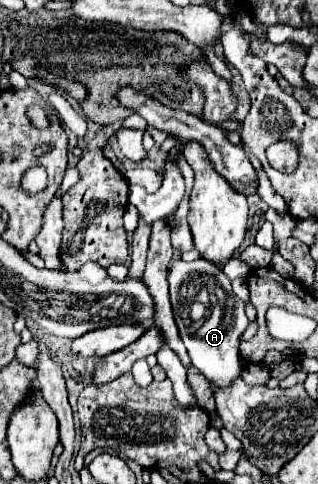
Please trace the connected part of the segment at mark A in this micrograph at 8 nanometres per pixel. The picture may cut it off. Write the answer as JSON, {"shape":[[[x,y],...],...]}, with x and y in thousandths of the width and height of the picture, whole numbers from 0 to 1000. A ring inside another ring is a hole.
{"shape":[[[569,535],[569,539],[544,539],[531,556],[531,601],[538,601],[550,667],[594,725],[601,750],[682,804],[720,800],[739,783],[758,779],[758,767],[764,767],[764,754],[752,746],[752,700],[783,667],[764,643],[764,622],[733,605],[720,572],[645,535],[619,535],[601,543]],[[607,622],[632,622],[645,634],[645,651],[619,663],[594,655],[594,638]]]}

